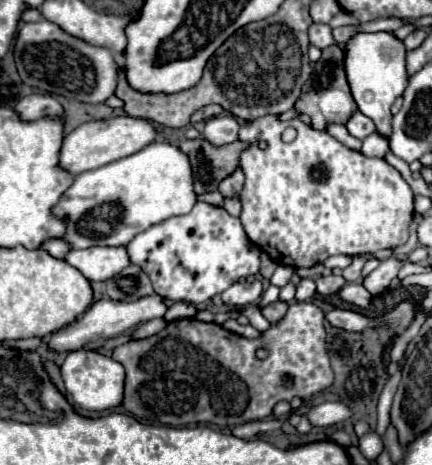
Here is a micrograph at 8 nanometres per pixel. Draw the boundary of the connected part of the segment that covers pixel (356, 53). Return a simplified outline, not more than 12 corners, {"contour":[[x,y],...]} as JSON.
{"contour":[[392,33],[346,43],[358,109],[390,139],[406,89],[406,47]]}

